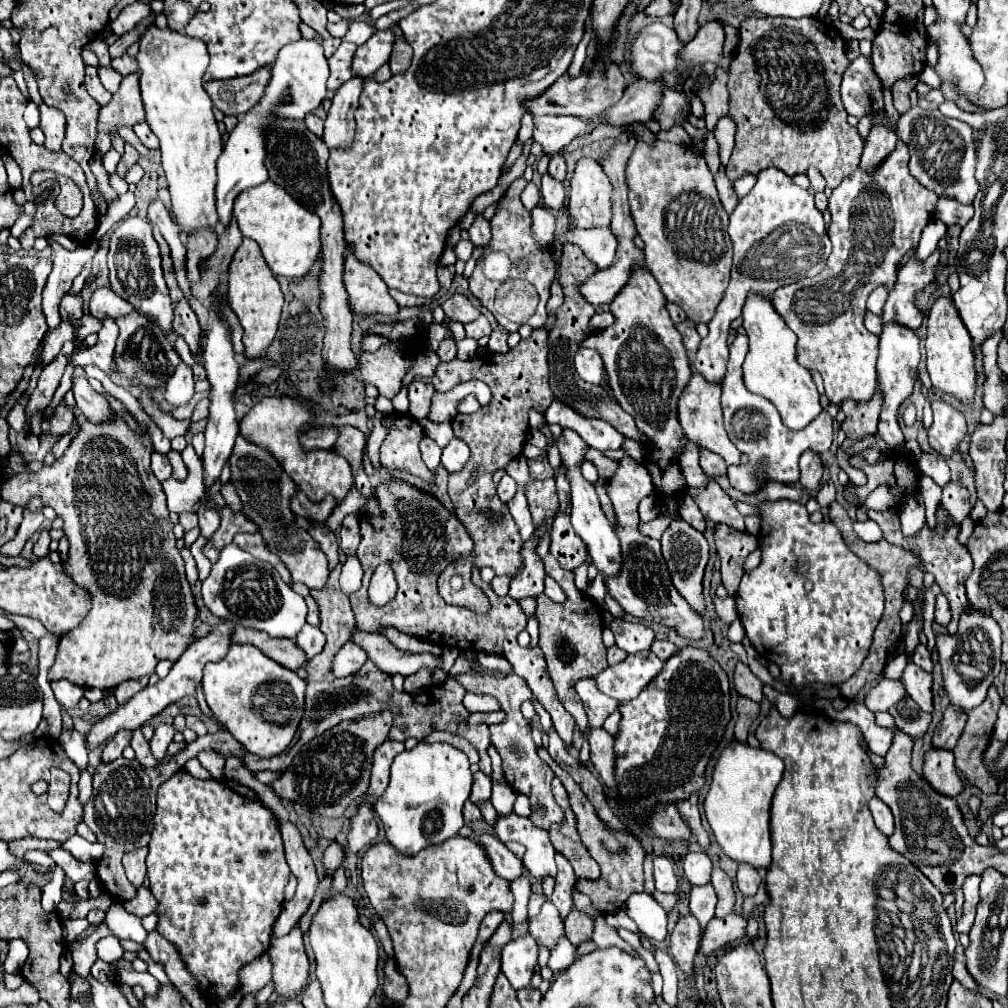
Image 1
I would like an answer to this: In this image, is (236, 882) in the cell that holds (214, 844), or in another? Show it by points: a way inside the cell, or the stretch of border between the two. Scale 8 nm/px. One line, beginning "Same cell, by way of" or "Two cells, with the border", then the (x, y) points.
Same cell, by way of (207, 859), (233, 882)

